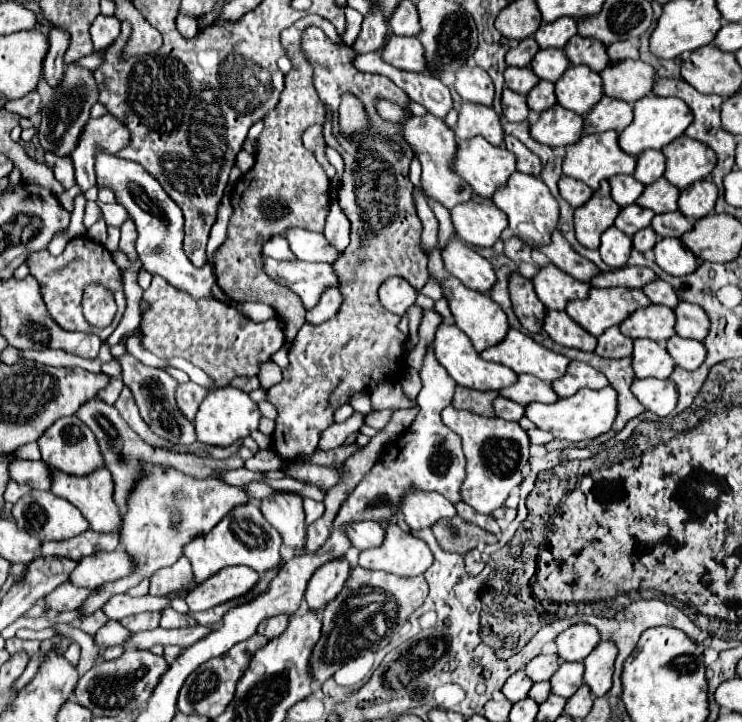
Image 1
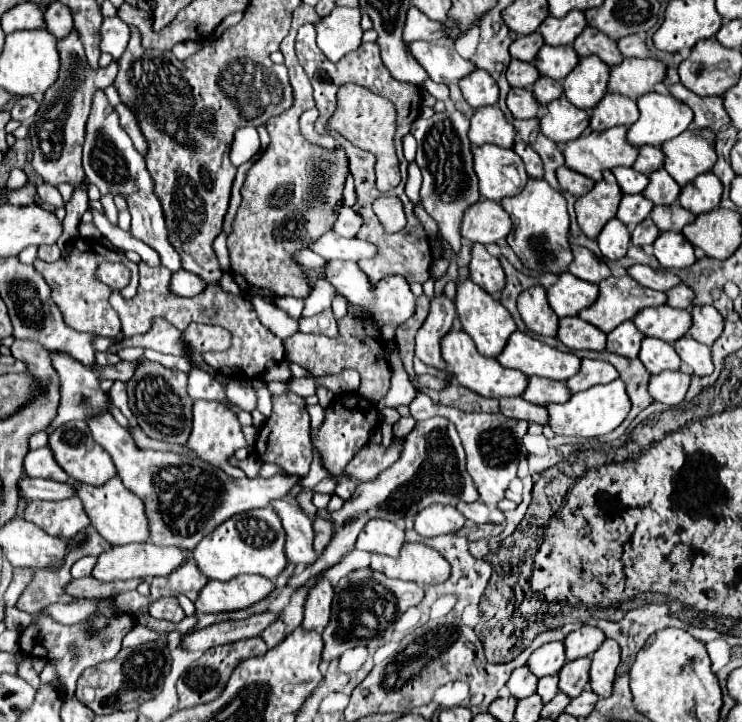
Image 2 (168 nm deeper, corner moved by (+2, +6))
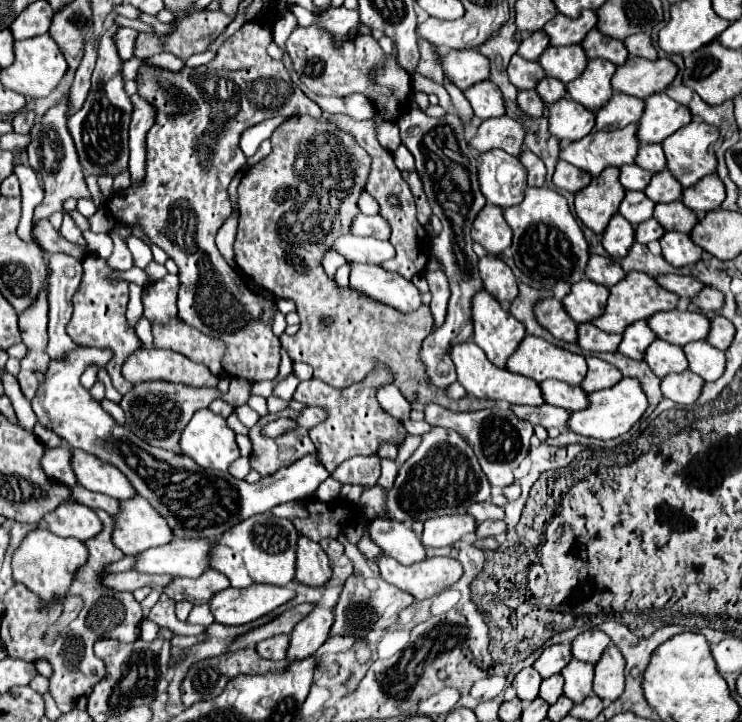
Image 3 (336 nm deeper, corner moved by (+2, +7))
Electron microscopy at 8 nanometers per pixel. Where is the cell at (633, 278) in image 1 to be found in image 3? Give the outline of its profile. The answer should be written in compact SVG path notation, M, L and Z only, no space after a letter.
M680 274L654 276L654 280L656 280L662 288L666 288L666 290L678 294L678 296L684 296L684 298L692 298L692 296L698 294L698 290L704 286L704 284L698 282L694 276L680 276Z

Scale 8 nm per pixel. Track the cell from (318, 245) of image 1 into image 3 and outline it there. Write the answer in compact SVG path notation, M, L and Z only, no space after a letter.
M344 234L336 238L332 250L342 254L348 262L362 262L362 264L380 264L384 260L394 258L394 246L390 242L382 242L376 238L358 238L352 234Z

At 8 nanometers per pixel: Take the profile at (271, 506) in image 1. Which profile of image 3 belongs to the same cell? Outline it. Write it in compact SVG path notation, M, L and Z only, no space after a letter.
M300 534L296 550L296 580L310 586L322 586L328 582L330 574L332 570L326 552L320 548L320 544Z

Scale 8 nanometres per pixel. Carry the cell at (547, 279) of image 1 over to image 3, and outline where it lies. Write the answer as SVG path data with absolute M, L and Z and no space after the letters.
M580 280L562 298L562 304L566 314L572 316L576 324L582 324L582 322L590 322L592 318L604 312L606 298L608 298L606 286L598 286L590 280Z

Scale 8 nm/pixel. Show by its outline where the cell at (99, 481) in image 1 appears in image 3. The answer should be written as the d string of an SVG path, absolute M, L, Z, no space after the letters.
M134 494L130 502L122 502L122 510L112 520L114 546L126 556L136 556L152 546L168 544L174 538L166 520L140 494Z

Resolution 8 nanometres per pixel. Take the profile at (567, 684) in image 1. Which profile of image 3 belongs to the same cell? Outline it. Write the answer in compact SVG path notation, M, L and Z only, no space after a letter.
M570 660L566 668L562 670L564 676L564 694L574 702L582 702L592 692L592 678L594 678L594 666L578 660Z

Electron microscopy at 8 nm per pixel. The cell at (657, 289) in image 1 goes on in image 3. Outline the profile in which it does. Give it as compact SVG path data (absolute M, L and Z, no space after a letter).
M704 286L698 294L698 298L692 298L692 304L704 312L712 312L712 310L718 310L722 304L724 304L724 298L722 298L722 292L716 290L716 288L710 288L710 286Z

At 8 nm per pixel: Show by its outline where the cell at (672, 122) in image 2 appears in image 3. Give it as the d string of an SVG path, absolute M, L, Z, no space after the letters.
M656 92L644 100L644 114L638 124L640 144L662 142L676 130L684 128L692 120L686 106L674 102L664 92Z

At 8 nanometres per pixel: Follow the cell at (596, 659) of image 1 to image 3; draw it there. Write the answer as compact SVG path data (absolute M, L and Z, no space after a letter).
M610 644L598 660L594 676L594 692L604 702L616 700L624 692L624 658L620 650Z

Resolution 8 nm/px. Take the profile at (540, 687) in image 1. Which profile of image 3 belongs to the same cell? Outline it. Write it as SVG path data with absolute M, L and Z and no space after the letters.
M560 674L546 678L540 686L540 698L544 698L548 704L554 704L562 696L562 686L564 686L564 678Z

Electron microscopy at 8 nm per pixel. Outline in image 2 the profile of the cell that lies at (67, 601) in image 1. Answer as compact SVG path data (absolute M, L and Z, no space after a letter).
M94 577L84 579L72 579L72 583L66 587L66 591L74 597L84 599L102 599L102 597L116 597L120 593L136 589L144 579L130 579L130 581L98 581Z

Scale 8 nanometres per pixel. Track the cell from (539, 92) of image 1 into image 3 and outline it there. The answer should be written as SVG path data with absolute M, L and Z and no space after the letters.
M544 78L542 82L538 82L536 92L544 100L544 104L552 104L552 102L556 102L556 100L566 96L566 86L556 78Z

